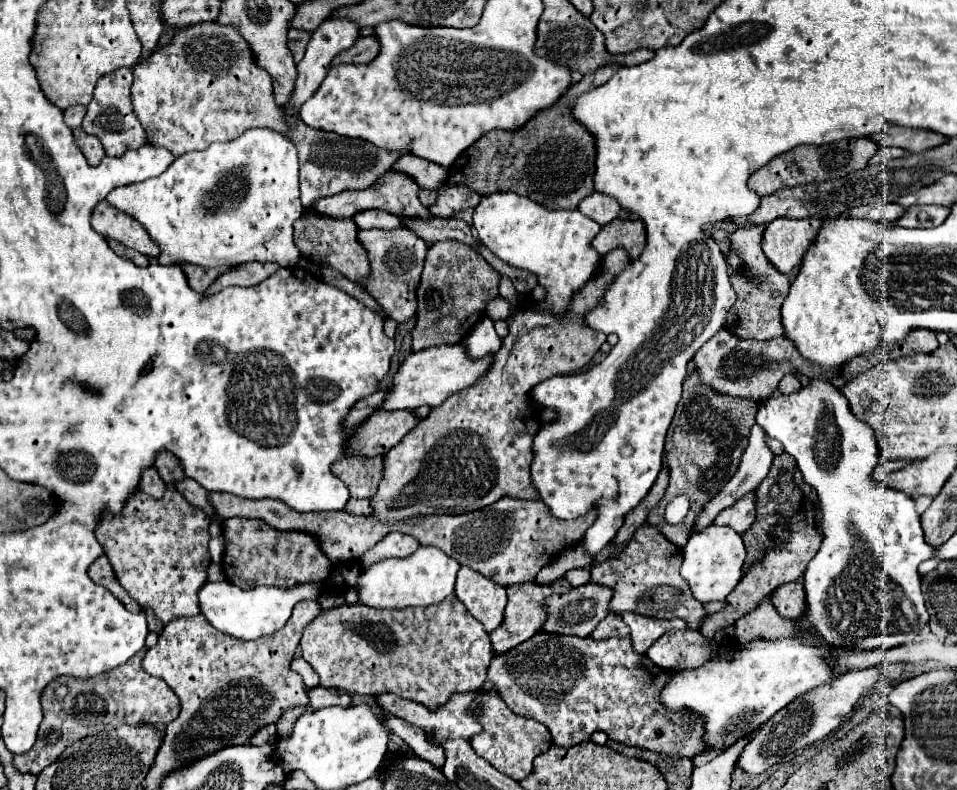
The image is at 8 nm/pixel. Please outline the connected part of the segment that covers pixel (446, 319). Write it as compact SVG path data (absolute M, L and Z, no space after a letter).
M458 240L432 244L418 286L418 322L412 332L412 348L426 350L440 344L462 342L482 320L486 304L498 296L500 278L502 276L470 244Z

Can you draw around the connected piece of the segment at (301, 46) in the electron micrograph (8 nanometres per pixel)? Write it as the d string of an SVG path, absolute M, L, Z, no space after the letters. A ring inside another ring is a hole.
M290 28L290 32L288 32L288 48L290 48L296 64L302 60L304 50L306 50L306 46L308 46L308 40L310 40L310 34L308 34L306 30Z

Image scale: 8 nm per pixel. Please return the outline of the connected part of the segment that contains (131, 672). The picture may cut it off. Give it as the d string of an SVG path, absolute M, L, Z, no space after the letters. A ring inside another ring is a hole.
M146 648L140 650L136 656L132 656L128 664L114 668L112 672L108 672L108 676L96 676L96 680L76 680L72 676L60 676L60 680L52 680L52 684L48 684L42 696L44 720L40 724L36 744L32 746L30 752L14 756L14 766L20 772L40 774L72 742L98 734L100 730L114 730L124 724L134 726L138 722L164 724L164 726L170 724L180 712L178 698L164 680L152 678L142 668L144 654ZM60 686L68 688L68 692L62 696L62 702L60 702Z

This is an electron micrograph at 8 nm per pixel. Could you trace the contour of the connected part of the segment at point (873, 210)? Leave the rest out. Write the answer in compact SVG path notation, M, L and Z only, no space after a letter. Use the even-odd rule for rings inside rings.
M866 204L860 208L852 208L850 216L856 218L872 218L872 220L880 220L880 222L894 222L900 216L904 216L906 208L902 208L900 204Z

